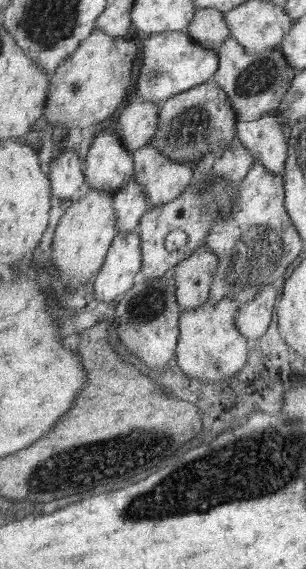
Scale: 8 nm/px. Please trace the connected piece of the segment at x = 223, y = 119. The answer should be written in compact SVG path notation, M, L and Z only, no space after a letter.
M213 79L192 87L186 93L180 93L167 100L160 109L158 130L152 141L166 157L174 161L202 160L206 153L218 143L232 145L238 135L238 113L236 113L229 95Z

